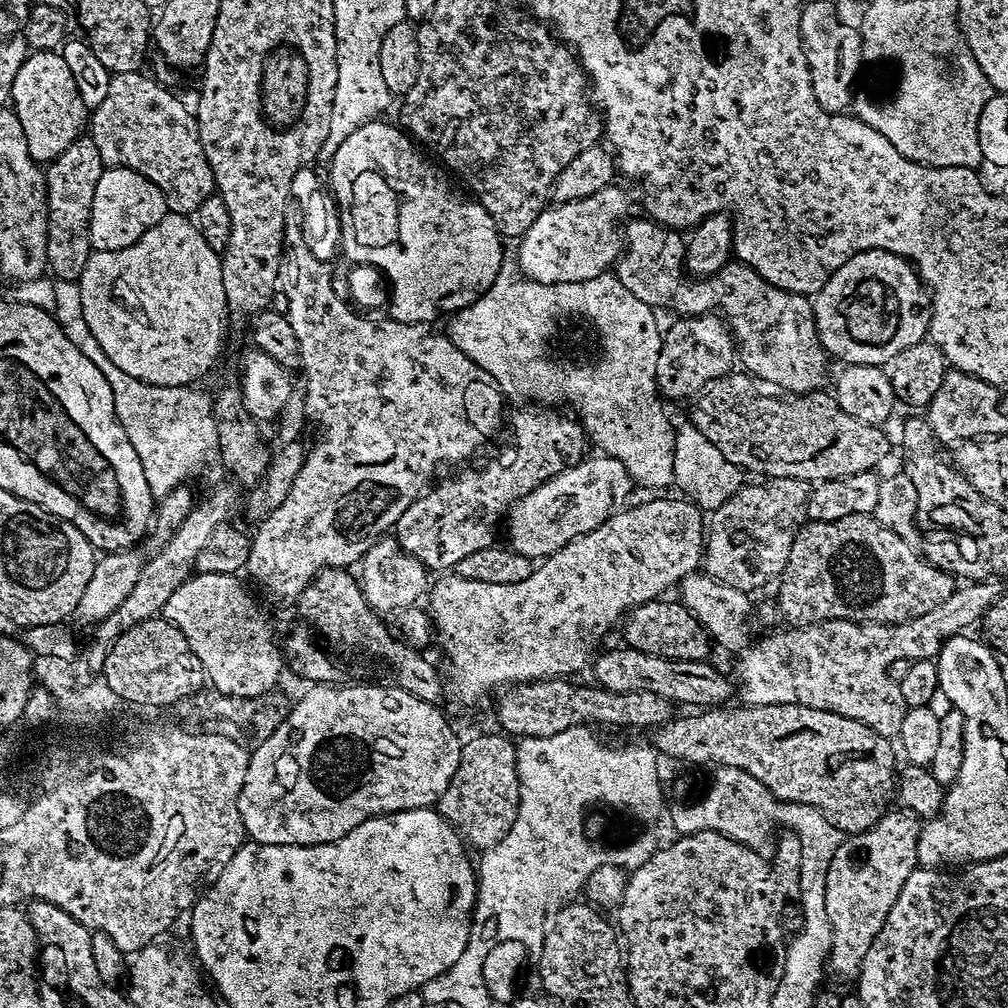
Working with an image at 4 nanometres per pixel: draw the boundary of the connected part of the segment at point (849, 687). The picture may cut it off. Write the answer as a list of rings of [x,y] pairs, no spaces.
[[[972,582],[961,590],[953,591],[952,597],[942,606],[908,620],[905,624],[856,624],[852,620],[822,620],[818,624],[789,627],[789,632],[776,632],[764,641],[753,643],[739,653],[736,664],[735,683],[738,696],[744,704],[770,706],[772,703],[796,703],[798,706],[810,706],[814,710],[830,710],[842,714],[842,718],[854,718],[879,736],[899,737],[902,730],[902,718],[908,708],[902,702],[902,690],[899,683],[888,675],[890,662],[896,659],[896,652],[904,652],[907,657],[912,652],[920,652],[920,640],[912,640],[916,632],[956,632],[963,633],[960,624],[975,625],[982,613],[988,608],[990,595],[983,583]]]

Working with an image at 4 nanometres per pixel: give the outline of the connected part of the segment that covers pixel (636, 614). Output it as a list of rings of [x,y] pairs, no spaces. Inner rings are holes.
[[[657,598],[645,604],[637,604],[631,609],[623,621],[623,643],[629,648],[664,656],[666,659],[707,661],[710,656],[710,637],[707,629],[686,605],[681,602],[668,605],[666,601],[667,599]]]

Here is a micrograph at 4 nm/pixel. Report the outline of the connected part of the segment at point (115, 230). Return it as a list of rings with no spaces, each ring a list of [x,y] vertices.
[[[105,167],[102,178],[98,178],[98,187],[94,190],[94,206],[90,214],[90,238],[92,247],[97,252],[113,252],[122,250],[146,230],[150,230],[164,216],[169,215],[168,204],[164,201],[162,190],[129,168]]]

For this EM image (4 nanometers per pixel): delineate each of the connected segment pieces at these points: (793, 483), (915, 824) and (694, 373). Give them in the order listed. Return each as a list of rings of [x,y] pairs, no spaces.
[[[767,477],[755,482],[741,485],[726,503],[713,509],[702,561],[713,579],[749,594],[783,575],[793,538],[806,518],[810,491],[809,481],[802,479]]]
[[[889,810],[874,826],[845,835],[826,874],[826,918],[830,918],[832,945],[827,967],[836,976],[859,977],[866,950],[878,938],[886,914],[898,902],[906,878],[917,868],[921,821],[907,810]]]
[[[715,311],[703,316],[681,315],[674,320],[676,321],[663,331],[656,365],[657,386],[665,399],[687,401],[703,392],[710,381],[733,371],[732,359],[733,362],[737,359],[738,347],[729,331],[728,321]]]

